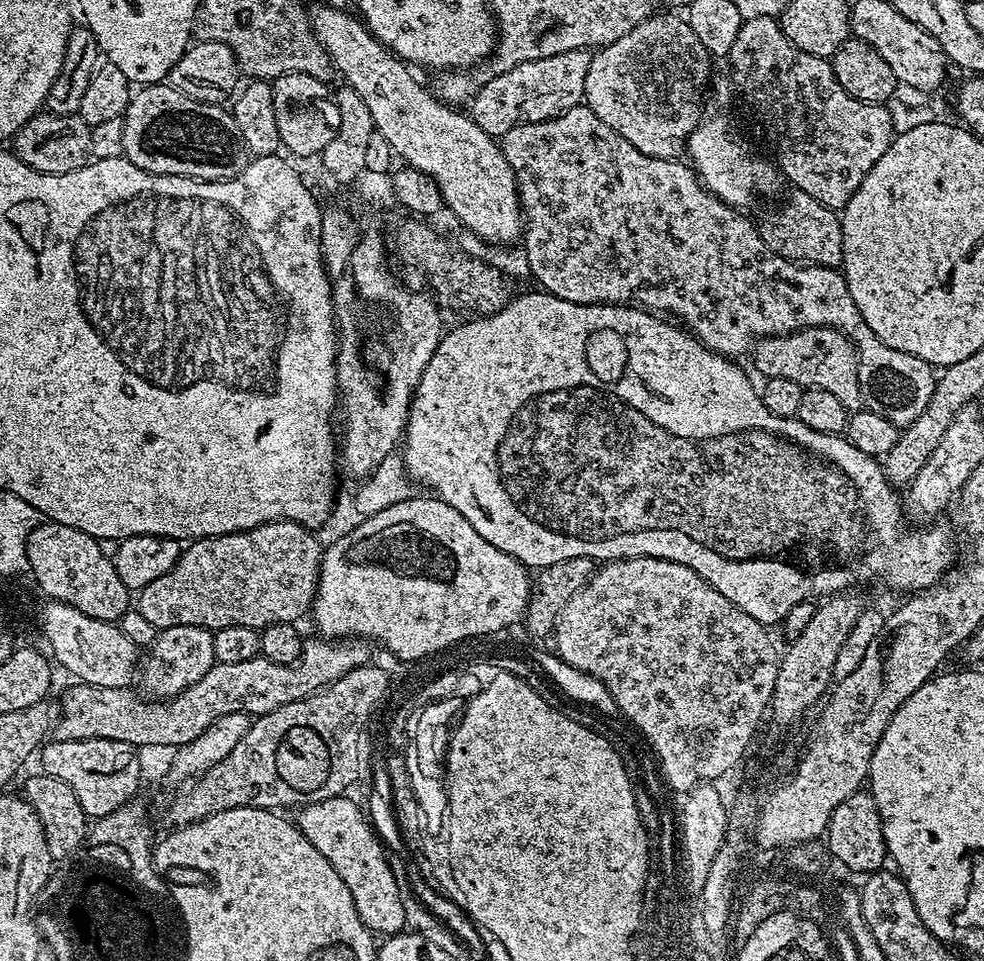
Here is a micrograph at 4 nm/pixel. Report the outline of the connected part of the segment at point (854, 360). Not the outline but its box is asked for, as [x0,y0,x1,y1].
[751,328,864,414]

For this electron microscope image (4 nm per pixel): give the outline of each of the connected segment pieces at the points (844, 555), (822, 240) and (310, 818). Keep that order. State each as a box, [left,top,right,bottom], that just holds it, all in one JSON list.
[[402,291,952,626],[758,191,844,269],[296,796,406,938]]

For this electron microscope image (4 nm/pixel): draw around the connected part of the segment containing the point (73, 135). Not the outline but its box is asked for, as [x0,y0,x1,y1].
[10,110,93,176]

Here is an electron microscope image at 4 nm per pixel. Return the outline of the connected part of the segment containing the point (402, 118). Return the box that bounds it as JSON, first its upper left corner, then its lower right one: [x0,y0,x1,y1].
[310,8,522,246]

